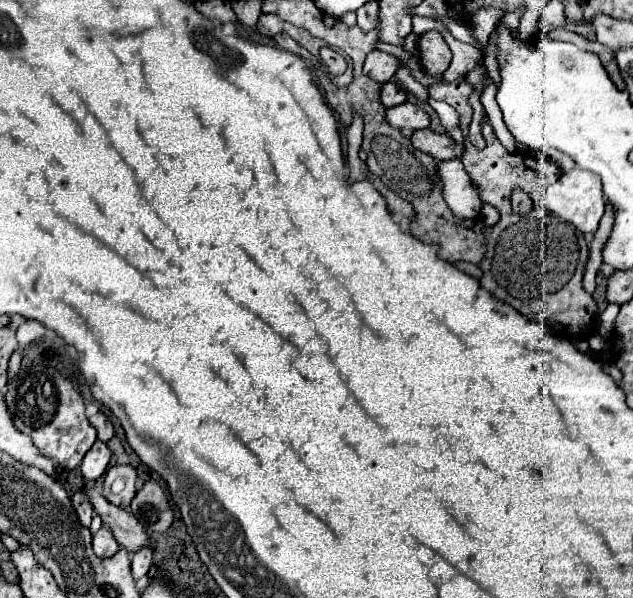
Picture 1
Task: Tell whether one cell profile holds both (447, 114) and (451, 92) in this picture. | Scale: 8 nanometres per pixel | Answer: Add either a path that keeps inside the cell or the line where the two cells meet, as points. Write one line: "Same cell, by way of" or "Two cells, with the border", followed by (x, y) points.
Two cells, with the border (430, 96), (434, 97), (435, 99), (438, 99), (439, 101), (451, 105), (451, 107), (454, 107), (455, 111), (457, 111), (458, 116), (460, 117)

